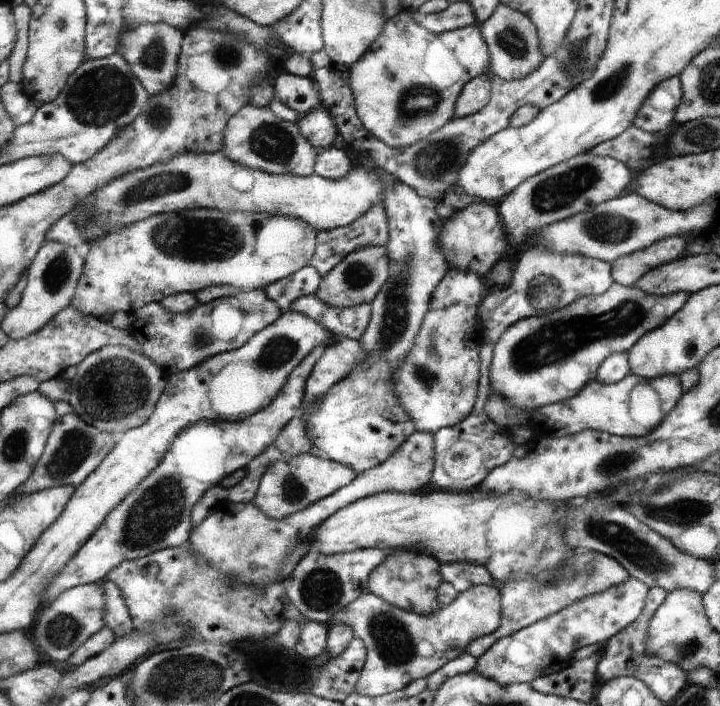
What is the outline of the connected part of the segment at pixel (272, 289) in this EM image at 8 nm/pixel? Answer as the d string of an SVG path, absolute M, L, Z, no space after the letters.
M308 264L302 270L278 282L272 282L272 285L264 289L264 292L270 300L276 302L283 313L288 311L294 300L308 296L308 294L315 294L320 286L320 281L321 276L316 272L314 266Z

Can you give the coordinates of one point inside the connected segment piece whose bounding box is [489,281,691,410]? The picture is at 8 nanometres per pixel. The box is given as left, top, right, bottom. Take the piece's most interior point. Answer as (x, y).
(544, 359)

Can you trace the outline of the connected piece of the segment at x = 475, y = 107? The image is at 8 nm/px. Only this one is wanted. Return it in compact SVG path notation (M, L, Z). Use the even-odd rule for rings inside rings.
M487 73L463 87L455 105L455 117L466 118L470 114L476 114L490 101L490 76Z

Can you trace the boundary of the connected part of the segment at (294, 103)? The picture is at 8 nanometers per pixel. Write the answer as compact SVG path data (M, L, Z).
M282 72L274 82L277 99L301 115L322 105L322 97L312 78Z

